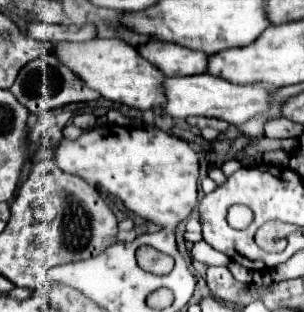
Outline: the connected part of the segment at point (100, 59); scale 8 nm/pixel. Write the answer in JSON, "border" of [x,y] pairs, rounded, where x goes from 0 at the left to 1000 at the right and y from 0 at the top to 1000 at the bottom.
{"border":[[[309,122],[296,135],[178,135],[171,173],[184,173],[211,212],[230,212],[230,224],[243,224],[243,237],[257,237],[257,250],[270,250],[283,276],[322,288],[349,321],[395,327],[447,353],[487,353],[507,340],[526,346],[539,333],[539,237],[520,218],[507,218],[487,192],[474,192],[447,154],[421,147],[388,122]]]}

